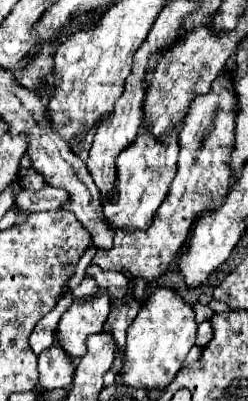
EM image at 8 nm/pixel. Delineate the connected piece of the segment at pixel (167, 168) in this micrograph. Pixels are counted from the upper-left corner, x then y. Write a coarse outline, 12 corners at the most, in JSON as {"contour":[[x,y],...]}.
{"contour":[[178,131],[116,159],[110,229],[146,231],[176,173]]}

